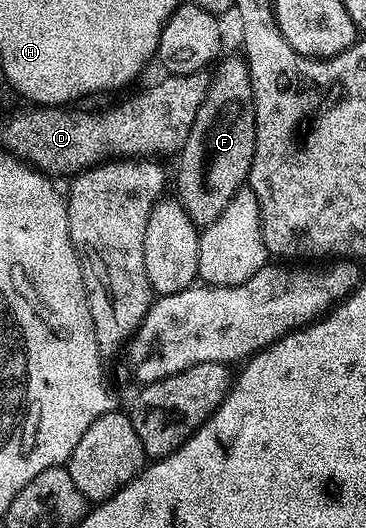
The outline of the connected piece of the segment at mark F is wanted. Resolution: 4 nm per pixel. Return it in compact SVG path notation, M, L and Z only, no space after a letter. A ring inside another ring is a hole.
M240 55L229 56L225 61L222 59L221 77L216 77L212 85L208 99L201 108L195 120L195 126L191 126L191 134L185 145L181 147L179 159L181 165L177 168L177 192L176 199L181 201L191 222L198 226L213 225L225 210L231 198L246 187L249 179L249 171L255 158L255 110L253 109L253 91L251 90L251 78L249 67Z

